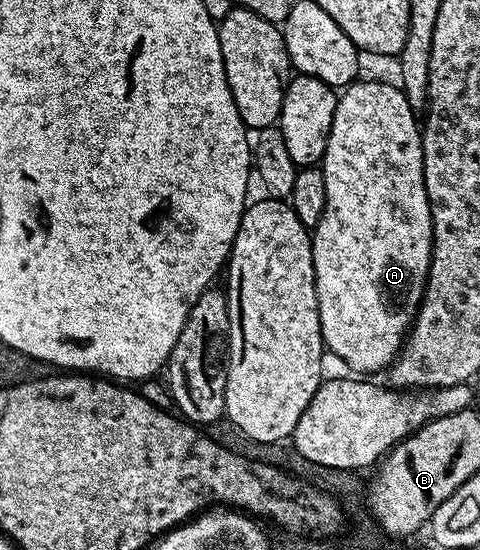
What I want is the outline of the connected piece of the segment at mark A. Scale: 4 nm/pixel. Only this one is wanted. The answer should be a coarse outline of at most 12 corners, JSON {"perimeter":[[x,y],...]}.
{"perimeter":[[342,88],[311,248],[323,346],[390,367],[427,289],[423,136]]}

